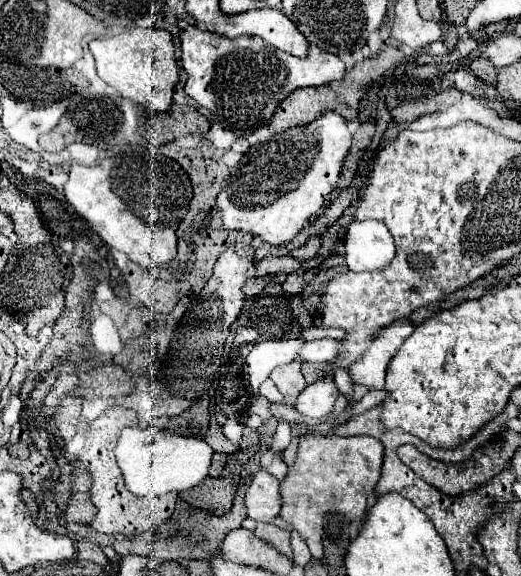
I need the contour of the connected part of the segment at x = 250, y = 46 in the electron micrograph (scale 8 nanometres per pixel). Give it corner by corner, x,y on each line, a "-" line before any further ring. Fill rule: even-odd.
185,20
179,22
181,36
181,64
187,72
185,92
211,114
225,128
257,128
263,126
277,104
295,88
327,84
329,80
343,78
345,64
329,52
309,44
309,54
297,58
283,54
257,36
239,36
229,40
215,32
203,30

